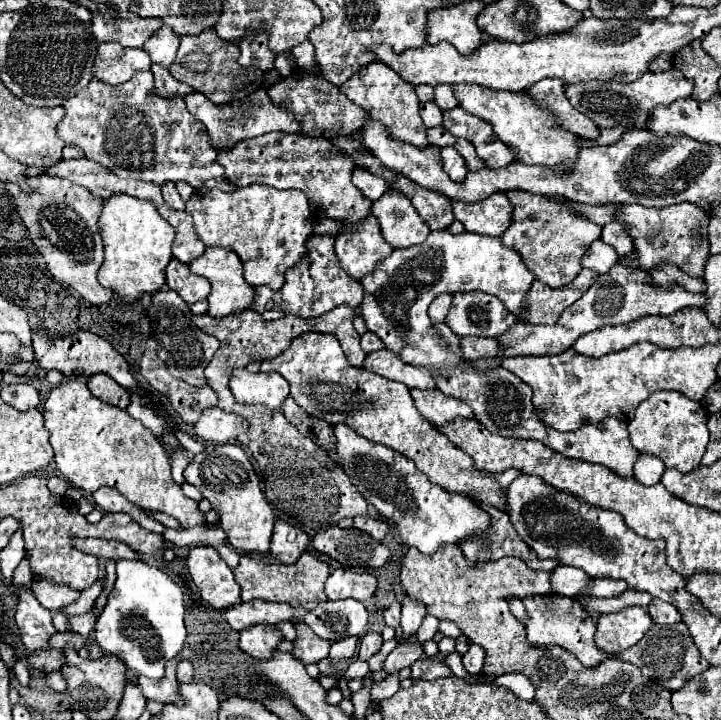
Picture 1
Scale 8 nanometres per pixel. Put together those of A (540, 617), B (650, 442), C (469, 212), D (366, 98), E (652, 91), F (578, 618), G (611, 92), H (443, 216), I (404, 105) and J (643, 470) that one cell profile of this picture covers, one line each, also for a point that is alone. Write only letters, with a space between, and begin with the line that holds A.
A F
B
C
D I
E G
H
J

